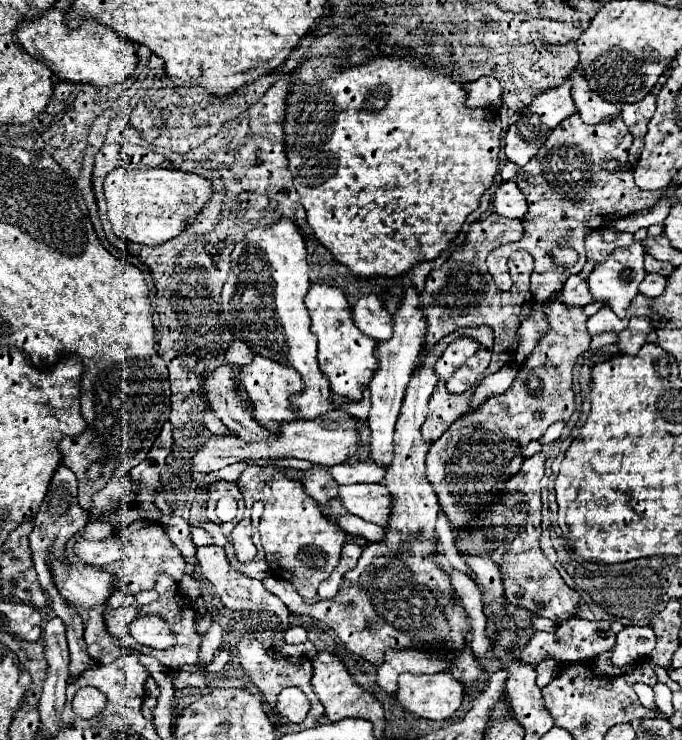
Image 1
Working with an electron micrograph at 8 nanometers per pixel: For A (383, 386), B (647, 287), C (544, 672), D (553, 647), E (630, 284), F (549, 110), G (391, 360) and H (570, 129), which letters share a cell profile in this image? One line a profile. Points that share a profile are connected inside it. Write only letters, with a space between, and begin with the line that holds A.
A G
B
C
D
E
F
H

